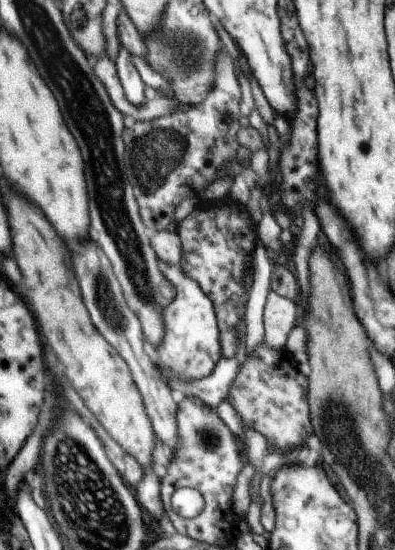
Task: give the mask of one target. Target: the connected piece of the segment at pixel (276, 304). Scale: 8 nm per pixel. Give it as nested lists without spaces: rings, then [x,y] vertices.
[[[270,291],[263,312],[264,344],[268,348],[284,351],[288,333],[297,324],[299,316],[297,304]]]

